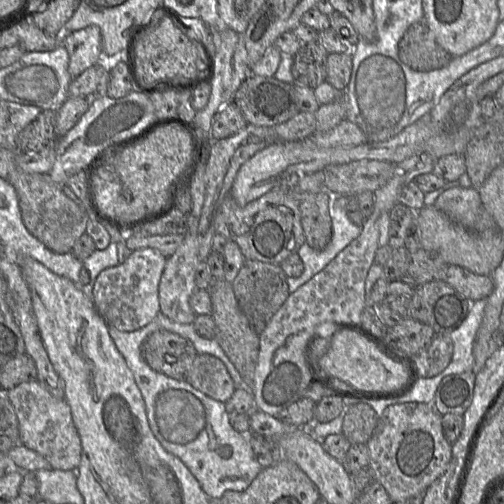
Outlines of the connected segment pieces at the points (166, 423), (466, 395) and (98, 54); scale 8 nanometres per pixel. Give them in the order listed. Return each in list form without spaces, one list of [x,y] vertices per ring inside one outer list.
[[[159,312],[149,324],[132,332],[121,331],[113,326],[108,326],[108,333],[131,370],[136,385],[143,397],[148,423],[154,436],[166,451],[178,457],[186,465],[199,482],[204,493],[211,500],[218,500],[224,492],[229,490],[245,490],[263,469],[255,458],[248,436],[246,435],[247,433],[240,433],[230,425],[230,414],[226,411],[225,403],[208,397],[190,385],[186,380],[170,378],[149,367],[142,356],[141,346],[144,340],[157,330],[167,330],[190,340],[198,354],[209,354],[217,357],[220,361],[223,361],[226,364],[235,378],[236,385],[238,387],[243,386],[239,372],[229,360],[218,342],[215,339],[209,340],[201,337],[194,329],[193,324],[174,322],[163,313]]]
[[[472,371],[445,376],[439,383],[434,395],[432,405],[436,411],[441,415],[446,413],[464,414],[472,401],[475,377],[476,375]]]
[[[96,25],[62,34],[60,45],[63,45],[68,52],[68,72],[72,78],[103,60],[102,35]]]

